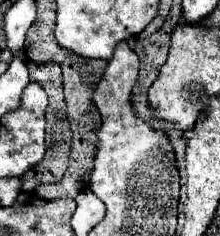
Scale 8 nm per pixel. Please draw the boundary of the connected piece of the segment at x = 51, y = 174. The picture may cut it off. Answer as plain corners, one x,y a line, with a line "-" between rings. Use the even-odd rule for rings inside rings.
67,120
51,122
51,130
47,130
47,152
35,168
31,168
21,176
23,190
33,192
37,184
51,184
61,180
63,172
67,170
69,146
71,146
71,128
67,126

